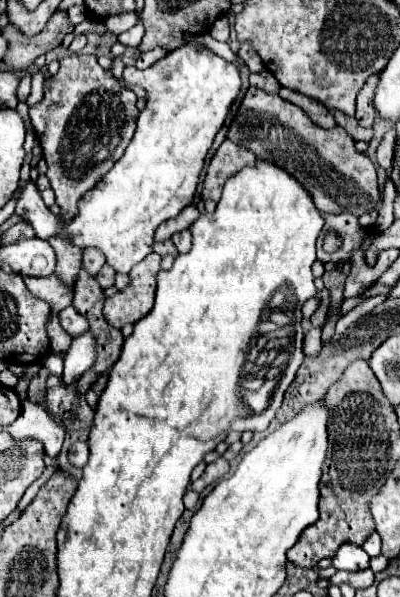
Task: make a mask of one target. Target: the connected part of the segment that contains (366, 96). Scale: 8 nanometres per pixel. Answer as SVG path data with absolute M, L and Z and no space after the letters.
M372 74L368 78L368 82L364 84L364 88L360 90L358 100L356 100L356 120L364 128L372 128L372 122L376 118L374 102L372 100L374 100L374 90L378 86L378 78L380 78L380 74Z

